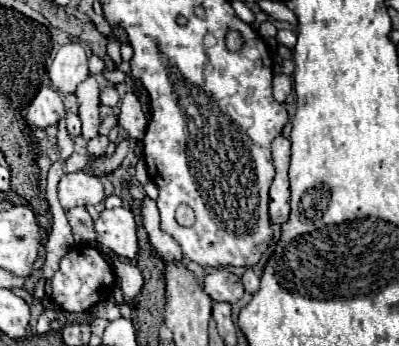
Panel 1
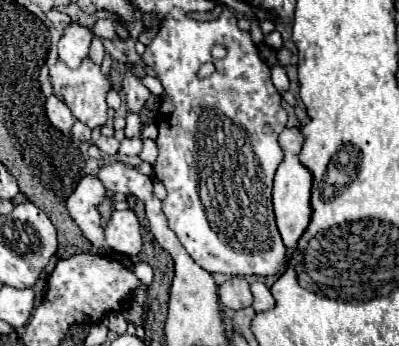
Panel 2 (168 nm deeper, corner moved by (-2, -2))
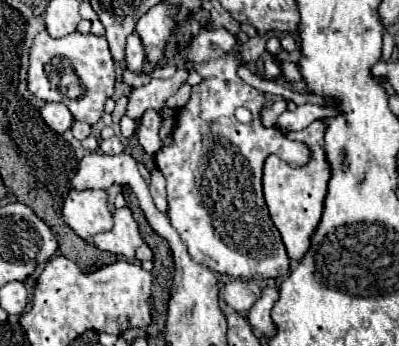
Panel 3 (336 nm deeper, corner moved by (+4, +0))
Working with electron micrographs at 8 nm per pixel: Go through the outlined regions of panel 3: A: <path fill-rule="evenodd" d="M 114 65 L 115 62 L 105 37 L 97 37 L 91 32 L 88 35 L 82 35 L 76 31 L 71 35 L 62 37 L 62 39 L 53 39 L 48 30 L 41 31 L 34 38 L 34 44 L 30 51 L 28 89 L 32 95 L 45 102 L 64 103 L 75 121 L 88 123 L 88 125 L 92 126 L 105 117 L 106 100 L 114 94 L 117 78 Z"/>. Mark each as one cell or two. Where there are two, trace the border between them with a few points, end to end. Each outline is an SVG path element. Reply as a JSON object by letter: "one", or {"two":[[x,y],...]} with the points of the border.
{"A":"one"}

